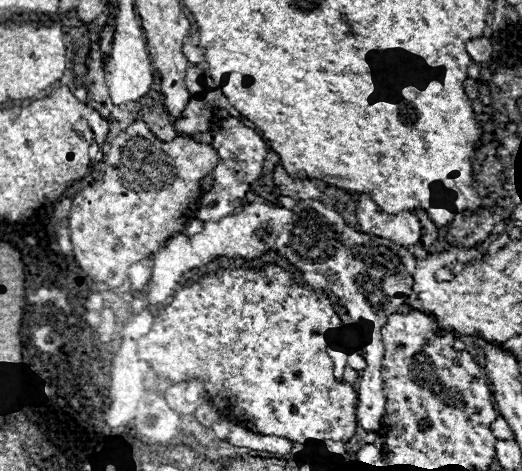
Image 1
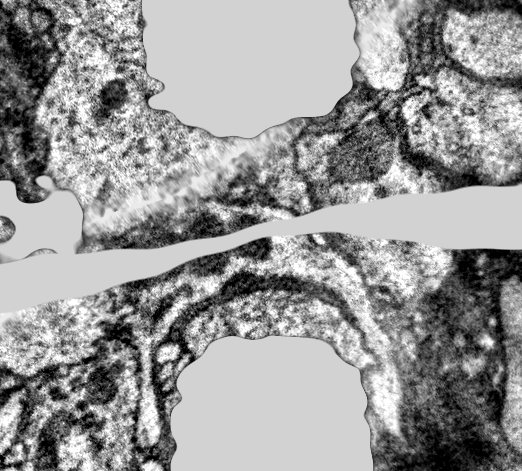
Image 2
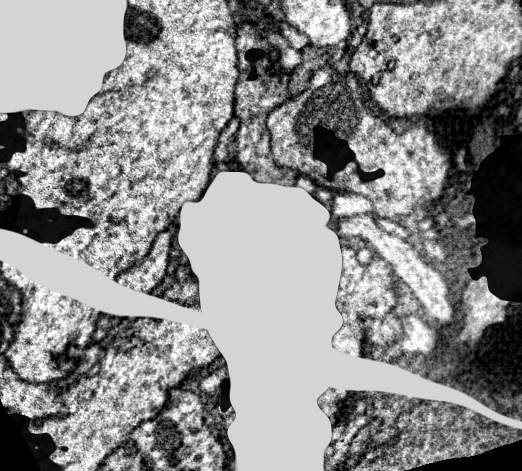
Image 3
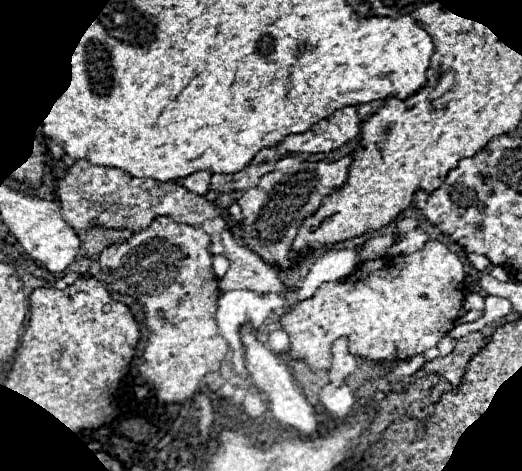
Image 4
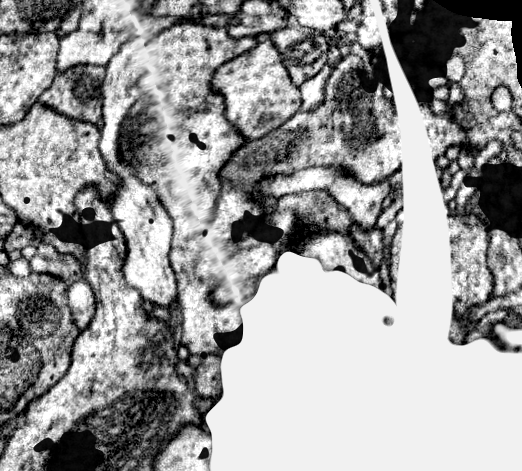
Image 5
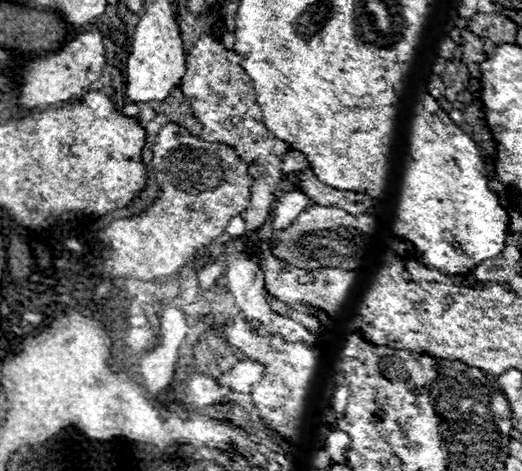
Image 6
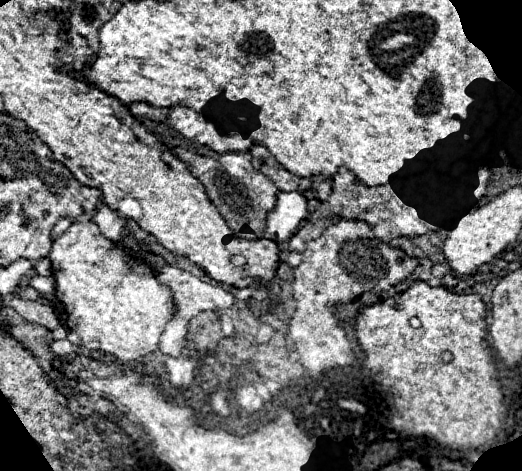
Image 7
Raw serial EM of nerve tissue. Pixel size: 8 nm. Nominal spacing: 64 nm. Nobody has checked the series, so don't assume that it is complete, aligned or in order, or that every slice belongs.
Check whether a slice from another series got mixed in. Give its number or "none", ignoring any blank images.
5

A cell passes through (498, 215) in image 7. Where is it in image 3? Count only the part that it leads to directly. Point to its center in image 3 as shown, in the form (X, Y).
(310, 4)

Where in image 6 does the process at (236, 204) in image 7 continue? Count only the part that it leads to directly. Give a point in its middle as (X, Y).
(328, 238)

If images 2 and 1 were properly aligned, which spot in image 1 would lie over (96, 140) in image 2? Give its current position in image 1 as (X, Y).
(428, 159)

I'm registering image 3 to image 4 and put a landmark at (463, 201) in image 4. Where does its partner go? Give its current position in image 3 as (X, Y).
(175, 441)

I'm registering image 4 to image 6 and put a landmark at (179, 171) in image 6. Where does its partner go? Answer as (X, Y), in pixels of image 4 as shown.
(149, 271)

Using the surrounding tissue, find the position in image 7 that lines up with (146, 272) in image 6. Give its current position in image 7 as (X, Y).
(302, 360)

